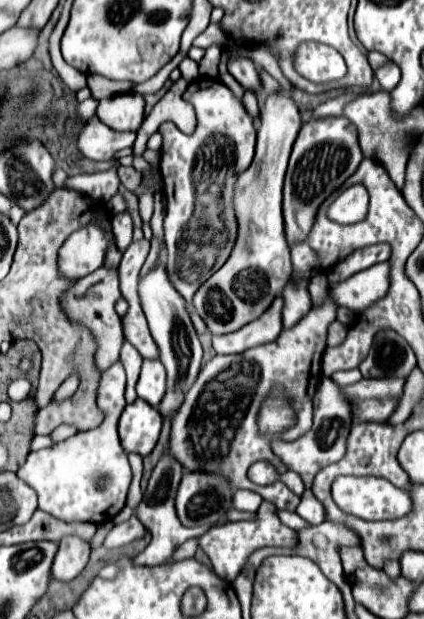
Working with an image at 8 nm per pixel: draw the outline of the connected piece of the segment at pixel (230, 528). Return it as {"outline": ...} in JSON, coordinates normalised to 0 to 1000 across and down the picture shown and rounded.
{"outline":[[[616,811],[601,842],[531,843],[517,850],[493,853],[479,866],[469,866],[469,885],[493,898],[502,921],[512,931],[521,931],[535,940],[554,940],[554,931],[578,918],[592,892],[618,884],[696,885],[700,882],[700,859],[677,853],[667,843],[658,843],[653,821],[634,811]]]}

